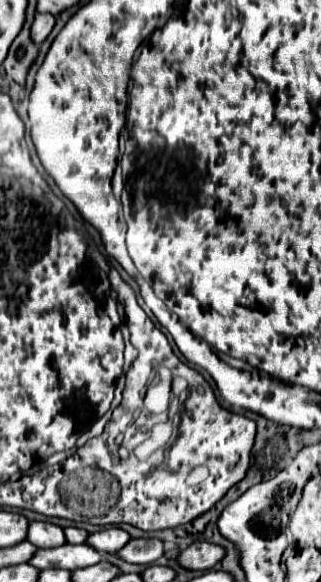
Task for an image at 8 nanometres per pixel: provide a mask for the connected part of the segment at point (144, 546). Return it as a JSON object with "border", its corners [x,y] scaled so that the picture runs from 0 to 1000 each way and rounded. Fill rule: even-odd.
{"border":[[[405,926],[361,954],[399,967],[467,971],[511,954],[511,936],[492,926]]]}

